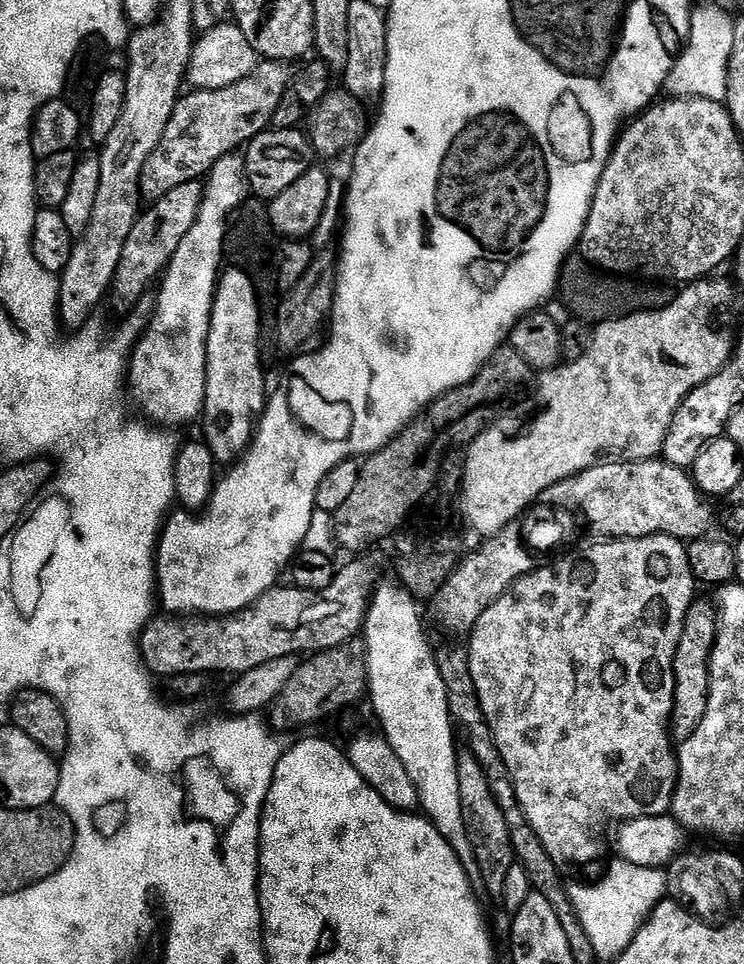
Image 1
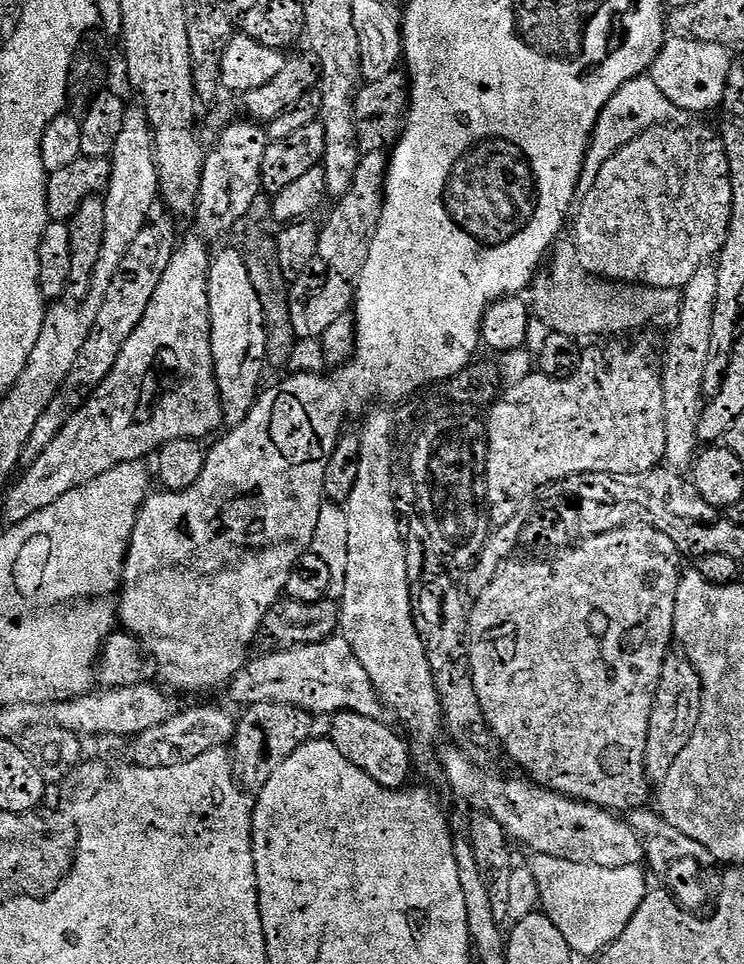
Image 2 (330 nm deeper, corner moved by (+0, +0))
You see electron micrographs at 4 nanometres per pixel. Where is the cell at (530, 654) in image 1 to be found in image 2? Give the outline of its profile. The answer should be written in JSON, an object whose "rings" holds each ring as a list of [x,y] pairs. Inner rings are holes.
{"rings":[[[637,523],[618,529],[609,528],[607,532],[603,532],[597,536],[589,536],[581,539],[575,547],[564,553],[566,553],[565,556],[560,556],[557,560],[544,560],[541,564],[514,564],[515,562],[508,562],[494,580],[490,582],[490,586],[487,586],[483,593],[475,597],[475,604],[469,624],[469,662],[472,667],[472,677],[474,678],[474,690],[478,694],[478,702],[480,703],[481,710],[484,712],[484,719],[488,721],[489,729],[493,733],[496,731],[497,738],[504,743],[504,748],[508,751],[509,756],[517,760],[529,772],[527,775],[535,783],[543,786],[545,789],[567,797],[594,798],[590,796],[609,796],[612,800],[625,800],[630,806],[629,809],[640,810],[647,805],[644,803],[650,797],[650,790],[644,786],[646,770],[641,768],[641,764],[645,762],[643,759],[646,748],[644,747],[645,728],[647,728],[648,723],[649,704],[652,703],[653,684],[656,682],[656,675],[660,668],[660,658],[667,656],[674,644],[674,614],[676,613],[676,595],[678,594],[678,586],[680,585],[682,575],[682,567],[680,568],[682,557],[678,549],[674,546],[674,542],[666,534],[662,534],[657,528],[648,527],[647,524]],[[564,728],[568,728],[568,732],[576,732],[576,728],[580,728],[580,732],[586,732],[588,734],[588,740],[584,740],[584,744],[580,744],[580,740],[576,740],[576,736],[568,736],[568,732],[564,732]],[[600,754],[616,754],[616,756],[608,756],[608,760],[600,760]]]}

